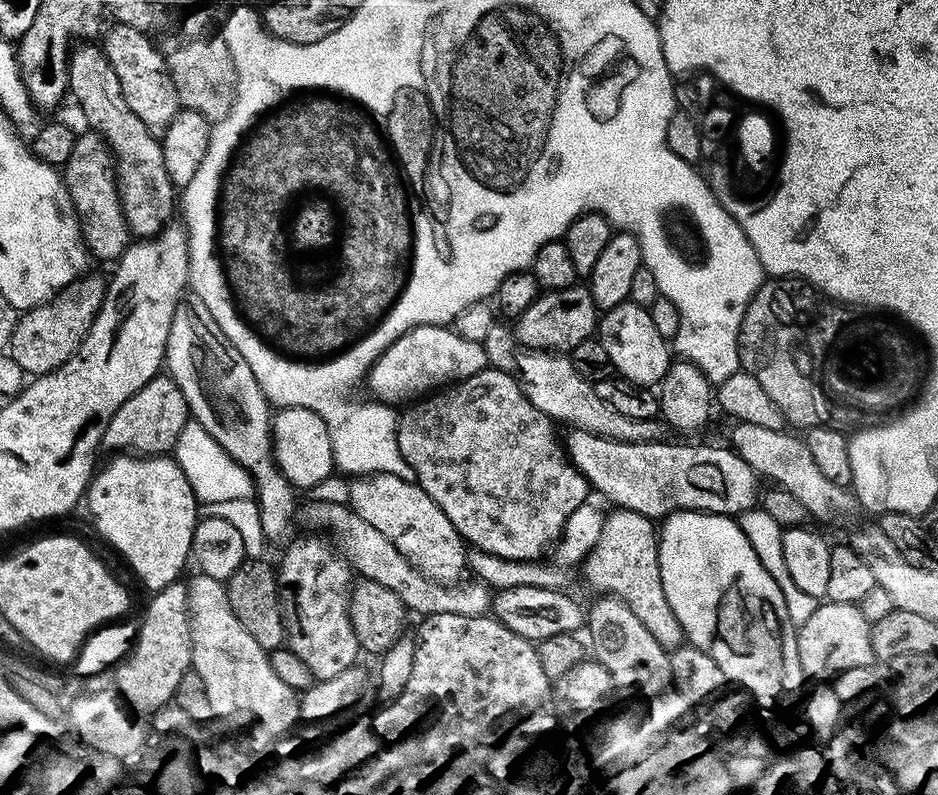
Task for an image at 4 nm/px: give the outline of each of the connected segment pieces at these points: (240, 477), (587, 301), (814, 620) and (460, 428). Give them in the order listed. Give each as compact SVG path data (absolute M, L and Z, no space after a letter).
M189 419L185 424L172 452L199 503L240 500L252 498L255 495L255 483L251 474L240 463L230 458L225 448L196 420Z
M580 282L562 290L541 291L537 300L514 320L514 335L521 349L557 354L571 354L574 346L593 339L597 328L596 303L588 287Z
M824 602L802 623L796 634L798 658L802 662L805 677L816 672L816 660L824 664L828 678L835 679L846 670L873 667L877 663L873 650L872 628L863 609L857 604Z
M487 366L472 377L457 380L451 386L441 387L423 398L409 403L403 410L405 412L401 411L396 421L396 441L398 442L398 450L402 454L402 458L411 468L411 475L414 477L415 482L437 503L443 514L446 514L464 544L471 546L473 549L484 551L486 554L497 555L502 559L539 561L542 557L540 555L544 551L547 553L560 538L569 515L564 510L571 510L581 502L589 499L590 485L584 479L583 474L572 465L567 451L562 447L561 437L560 440L556 437L557 425L549 416L539 412L525 398L524 391L520 388L520 383L514 378L511 371Z

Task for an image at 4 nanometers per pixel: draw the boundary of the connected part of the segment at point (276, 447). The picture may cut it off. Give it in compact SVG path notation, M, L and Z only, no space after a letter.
M281 407L271 417L272 452L281 474L287 478L293 488L303 490L322 483L334 472L332 443L325 420L306 407Z

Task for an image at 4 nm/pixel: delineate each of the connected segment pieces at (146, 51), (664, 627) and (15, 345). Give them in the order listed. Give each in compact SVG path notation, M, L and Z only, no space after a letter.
M113 23L111 27L108 33L103 33L102 49L118 76L122 95L127 105L134 110L135 117L144 122L157 138L163 137L164 129L181 111L178 90L174 90L165 53L152 45L152 36L148 32L120 23Z
M616 508L604 517L601 538L582 564L584 580L600 594L616 596L624 600L634 614L658 638L666 649L679 648L685 643L684 631L666 602L666 590L662 590L662 574L658 566L658 528L649 517L634 510Z
M85 274L56 293L47 304L21 311L6 349L29 377L58 370L78 350L104 301L105 277Z

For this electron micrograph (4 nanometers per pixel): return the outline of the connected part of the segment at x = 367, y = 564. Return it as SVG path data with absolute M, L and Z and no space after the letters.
M316 500L304 508L304 520L309 529L319 530L330 535L331 543L336 551L350 563L353 573L365 580L373 580L389 590L394 590L398 598L402 598L404 607L409 613L423 618L434 614L466 614L467 616L482 616L491 609L493 593L487 584L473 582L453 586L439 584L430 577L424 577L394 548L394 543L386 538L381 531L370 526L365 519L360 518L347 503L335 504L332 500Z

